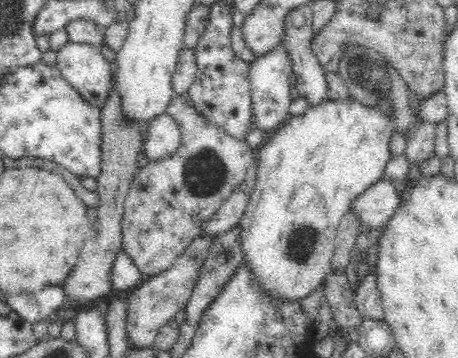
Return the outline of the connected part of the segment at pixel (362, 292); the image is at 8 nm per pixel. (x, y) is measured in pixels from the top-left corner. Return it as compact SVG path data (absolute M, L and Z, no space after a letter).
M370 264L370 273L360 280L354 291L354 302L363 318L382 320L384 309L377 287L377 266Z

